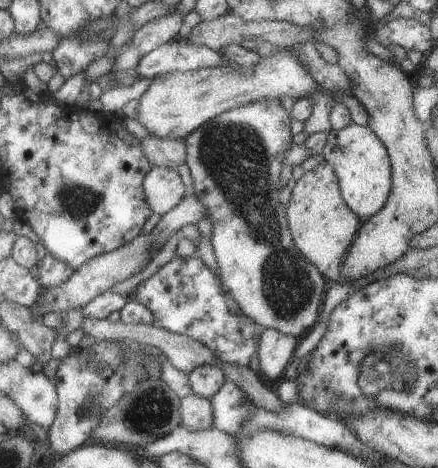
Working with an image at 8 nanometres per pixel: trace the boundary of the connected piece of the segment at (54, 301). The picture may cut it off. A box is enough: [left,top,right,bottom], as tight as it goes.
[28,234,150,320]

